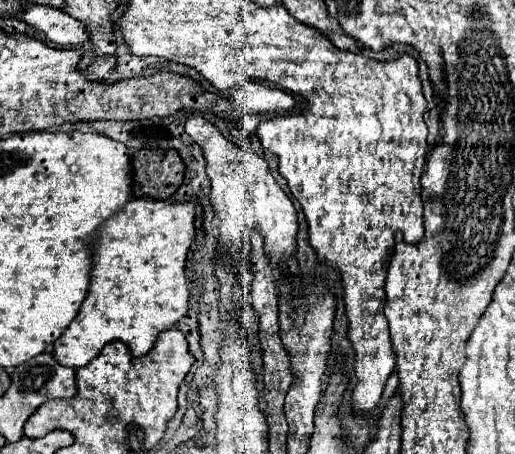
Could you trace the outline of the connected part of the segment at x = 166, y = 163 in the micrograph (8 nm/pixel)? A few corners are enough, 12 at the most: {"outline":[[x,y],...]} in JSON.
{"outline":[[175,149],[133,153],[135,197],[97,231],[89,293],[53,343],[135,357],[187,315],[193,203]]}

